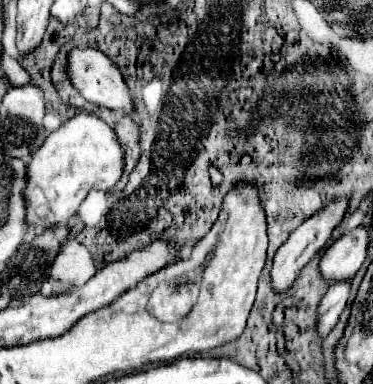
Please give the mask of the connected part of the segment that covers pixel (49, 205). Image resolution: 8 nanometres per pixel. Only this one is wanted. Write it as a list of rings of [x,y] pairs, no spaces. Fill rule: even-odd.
[[[87,112],[73,116],[59,130],[49,134],[45,142],[31,154],[31,160],[27,162],[27,176],[25,176],[27,186],[23,190],[23,200],[27,208],[25,222],[31,228],[41,228],[41,230],[57,228],[69,222],[69,218],[77,214],[79,204],[91,190],[111,190],[119,182],[123,174],[123,158],[125,158],[125,152],[119,146],[117,136],[111,126],[107,126],[101,118],[87,114]]]

